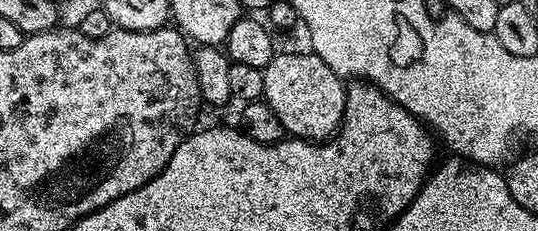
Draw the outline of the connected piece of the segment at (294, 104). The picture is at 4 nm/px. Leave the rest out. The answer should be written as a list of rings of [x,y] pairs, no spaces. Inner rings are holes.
[[[313,52],[306,54],[275,53],[266,65],[264,92],[262,98],[270,105],[272,112],[280,116],[287,135],[295,138],[307,138],[309,142],[324,142],[338,133],[342,117],[346,111],[347,83],[320,56]]]

